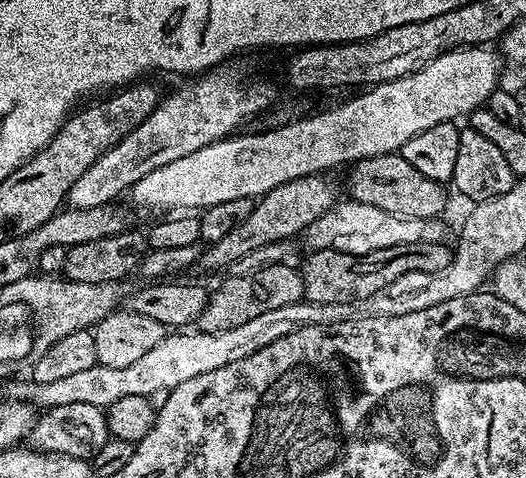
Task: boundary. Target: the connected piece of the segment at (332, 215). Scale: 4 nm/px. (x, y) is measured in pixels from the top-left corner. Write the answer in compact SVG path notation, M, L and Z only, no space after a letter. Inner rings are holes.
M342 199L306 228L304 239L307 250L310 251L335 249L348 254L351 259L370 259L380 251L401 245L411 245L421 241L443 243L447 240L444 222L445 220L436 217L416 219L416 215L392 215L392 211L380 211L380 207L372 207L372 203Z

